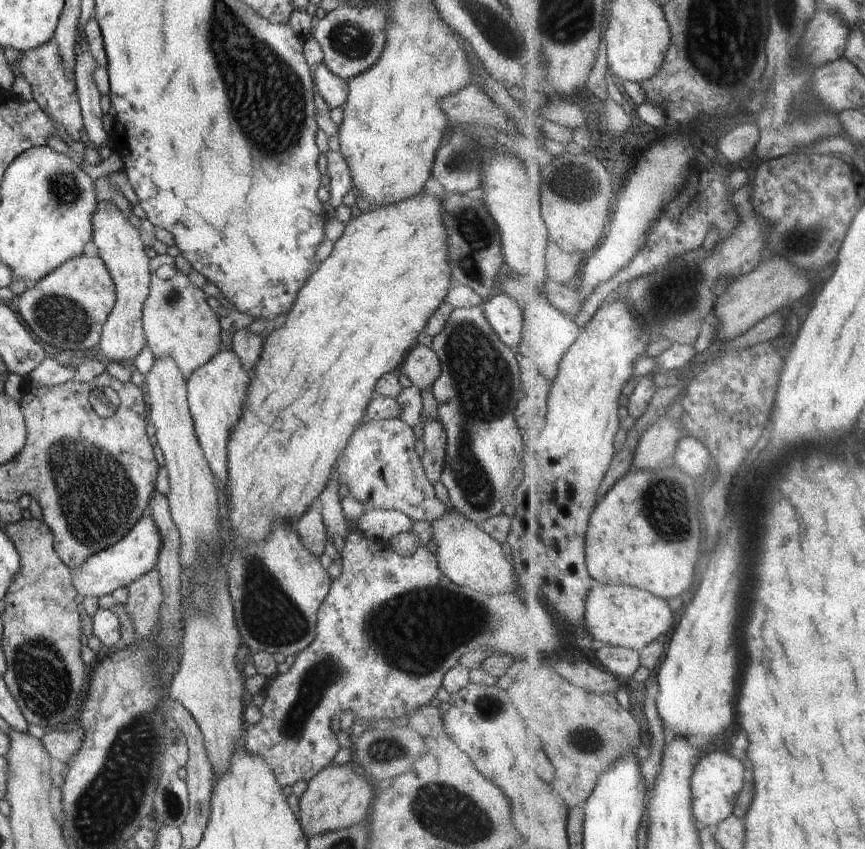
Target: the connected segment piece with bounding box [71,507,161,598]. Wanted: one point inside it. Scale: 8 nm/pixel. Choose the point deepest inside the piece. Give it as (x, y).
(119, 565)

